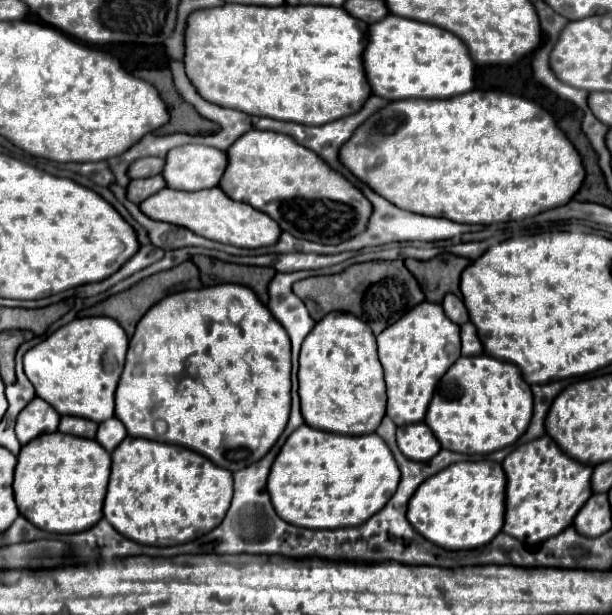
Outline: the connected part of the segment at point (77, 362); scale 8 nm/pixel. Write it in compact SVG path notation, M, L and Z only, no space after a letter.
M107 316L77 318L25 354L25 374L39 398L45 398L61 416L81 416L103 422L113 416L113 396L127 354L125 330Z

